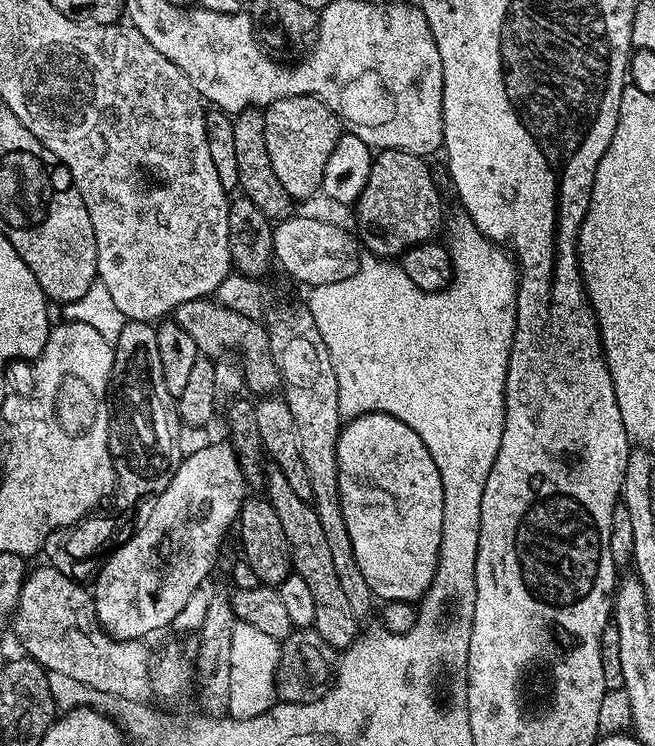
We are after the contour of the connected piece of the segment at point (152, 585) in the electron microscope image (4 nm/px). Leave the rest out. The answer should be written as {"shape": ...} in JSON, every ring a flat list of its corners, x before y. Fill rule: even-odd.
{"shape":[[211,442,196,454,183,457,166,490,151,501,152,509,144,525,109,558,95,573,96,588,91,589,100,627,116,640,144,640,159,628,175,625,178,610,190,602,196,590,205,587,208,575,216,564,220,546,228,527,237,523,240,508,250,488,245,483,236,449,231,443]]}

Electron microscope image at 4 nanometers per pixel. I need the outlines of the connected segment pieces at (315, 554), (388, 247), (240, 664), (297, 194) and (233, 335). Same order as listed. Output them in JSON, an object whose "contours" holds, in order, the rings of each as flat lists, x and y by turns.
{"contours":[[[275,466,267,469,266,498,274,506,278,522,282,522,295,575,301,576,310,586,310,594,314,594,314,631,333,650,350,648,358,638,358,621,354,618,354,610,350,610,342,582,338,582,338,570,334,570,334,558,330,558,330,546,326,543,326,530,322,530,322,522,318,522,315,507,294,494,290,482,286,482,286,474]],[[385,148,372,158,370,178,356,199,354,211,360,228,364,231,362,244,373,256,400,258,413,244,431,241,444,220,442,193,434,188,430,174,433,169,423,156,402,150]],[[237,623,234,626,230,653,230,694,227,715,233,720,258,718,277,703,276,668,280,664,281,641,262,634,255,626]],[[287,96,263,109,266,126,266,154,270,154,270,166,278,174,278,182,293,201,308,200,321,191,322,174,326,174,326,162,334,154,334,146,342,135,342,121,335,116,323,100,316,96]],[[208,298,182,302,174,313,174,319,198,346,201,354,208,358,216,358,225,350,231,350,244,367,244,382,247,391,257,392,257,397,268,398,272,392,281,387,280,371,270,354,270,338,267,327,254,318,246,318,246,314,237,314,234,310,226,310,226,306,213,302]]]}

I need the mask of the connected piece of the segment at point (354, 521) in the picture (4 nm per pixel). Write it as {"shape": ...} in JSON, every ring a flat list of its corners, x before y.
{"shape":[[381,412,351,417,341,427,336,446,338,494,342,518,350,534,354,562,370,586,373,597,384,602,419,602,427,594,436,573,442,542,444,491,442,474,426,450,426,442,398,418]]}

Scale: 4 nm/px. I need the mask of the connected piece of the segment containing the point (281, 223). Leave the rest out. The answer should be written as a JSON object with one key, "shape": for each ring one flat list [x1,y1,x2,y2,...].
{"shape":[[289,214,275,221,276,226,272,231,271,255,276,256,278,263,284,267,288,276,293,276,300,284,315,286,317,284,329,284,330,282,342,282,342,278,350,278,359,268,362,259,362,248,359,243,352,241,352,236,344,228,331,224,328,220,319,220,316,216,296,216]]}

